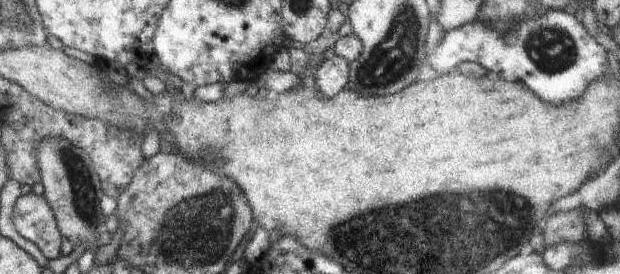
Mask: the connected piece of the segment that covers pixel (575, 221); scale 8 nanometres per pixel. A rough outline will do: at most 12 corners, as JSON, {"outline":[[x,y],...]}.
{"outline":[[581,208],[559,211],[543,224],[543,242],[583,241]]}

